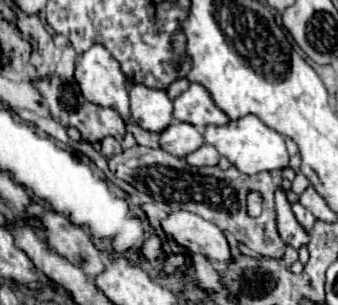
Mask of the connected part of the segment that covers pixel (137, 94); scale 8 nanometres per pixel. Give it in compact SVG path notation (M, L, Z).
M132 83L130 113L142 129L160 133L172 121L172 101L168 99L166 91L150 89L142 83Z

